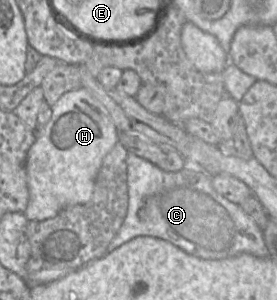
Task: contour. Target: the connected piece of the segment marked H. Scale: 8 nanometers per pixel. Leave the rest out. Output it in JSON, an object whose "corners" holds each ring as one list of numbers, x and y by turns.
{"corners":[[81,87,62,95,52,106,50,120,36,133,27,156,29,202,23,212,28,220,55,217,69,206,91,200,95,180,105,156,119,142,116,128,104,105]]}

